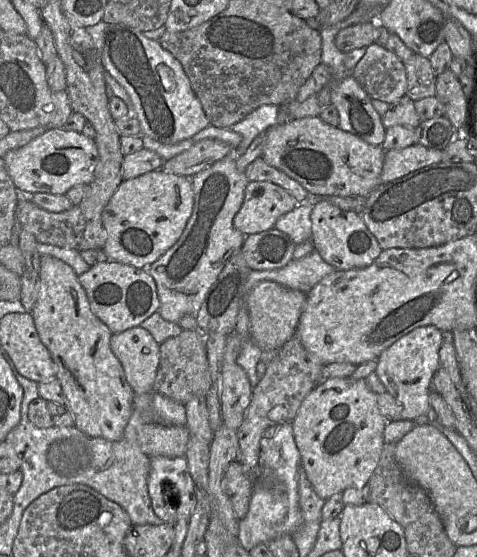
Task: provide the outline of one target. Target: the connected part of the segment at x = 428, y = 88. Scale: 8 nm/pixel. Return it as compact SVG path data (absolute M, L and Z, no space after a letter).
M413 53L403 63L407 75L405 95L412 101L436 96L436 75L429 58Z

